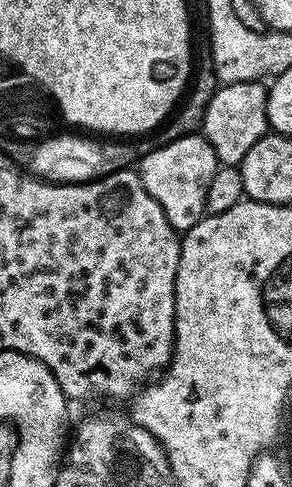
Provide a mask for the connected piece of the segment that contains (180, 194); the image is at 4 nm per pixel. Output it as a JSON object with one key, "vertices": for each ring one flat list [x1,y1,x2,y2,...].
{"vertices":[[193,133,186,134,175,142,163,142,156,146,153,152,139,159,137,173,145,184,145,192,149,192,149,196,153,196,157,204,161,204,161,212,165,212,171,227,185,232,207,214,209,184,220,165,219,157,213,152,207,139]]}

